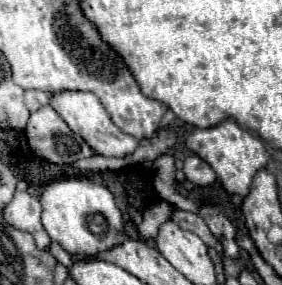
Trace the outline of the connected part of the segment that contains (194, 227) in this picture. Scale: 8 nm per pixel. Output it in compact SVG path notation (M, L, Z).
M174 211L172 215L172 221L180 227L180 229L188 229L192 233L196 233L208 247L216 249L216 251L222 251L222 243L210 233L210 229L206 227L204 219L200 215L194 215L194 213L188 213L188 211Z

